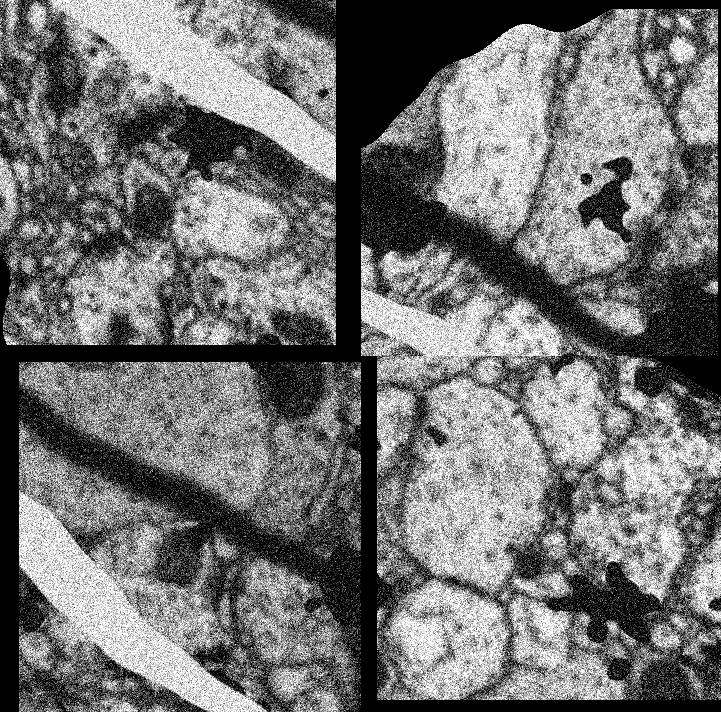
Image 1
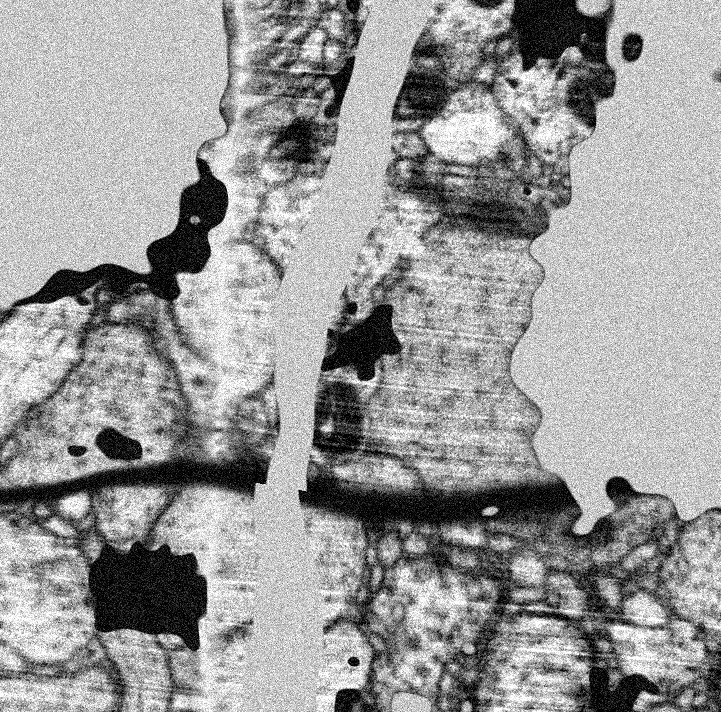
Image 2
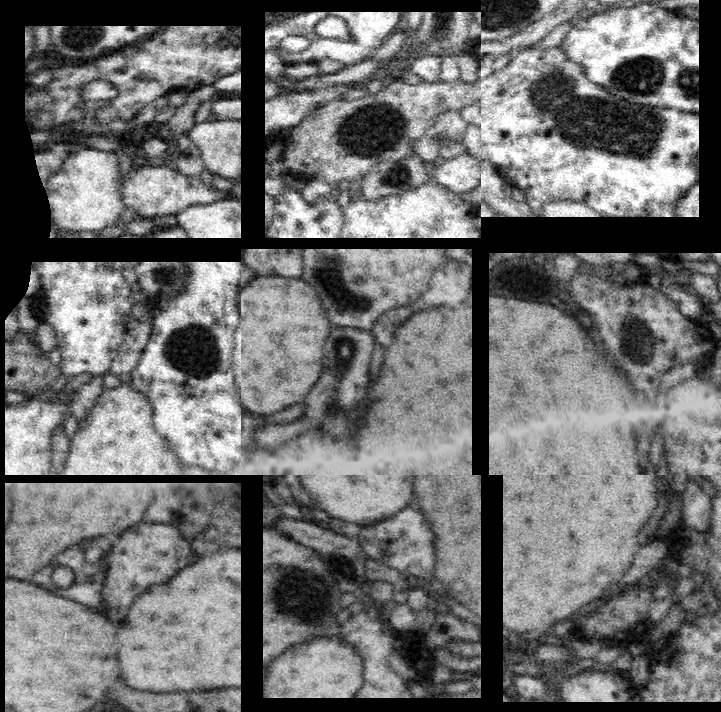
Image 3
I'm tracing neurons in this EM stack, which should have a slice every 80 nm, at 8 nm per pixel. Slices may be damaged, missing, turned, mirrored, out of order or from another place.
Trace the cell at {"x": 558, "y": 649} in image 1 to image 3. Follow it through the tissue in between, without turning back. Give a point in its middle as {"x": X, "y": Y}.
{"x": 404, "y": 542}

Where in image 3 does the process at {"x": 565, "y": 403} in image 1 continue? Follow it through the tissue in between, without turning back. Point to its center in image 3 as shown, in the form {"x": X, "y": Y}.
{"x": 316, "y": 681}

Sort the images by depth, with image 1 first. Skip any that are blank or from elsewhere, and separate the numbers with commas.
1, 2, 3

